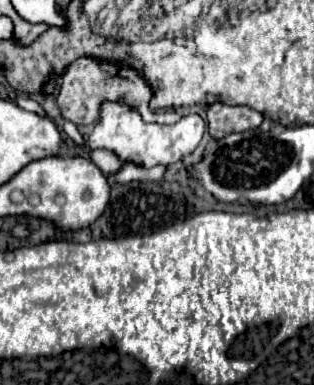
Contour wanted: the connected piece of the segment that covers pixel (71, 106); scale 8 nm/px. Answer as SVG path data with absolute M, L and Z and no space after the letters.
M77 58L69 70L65 72L63 82L59 84L59 96L57 96L57 104L61 108L63 118L75 122L77 126L87 126L93 124L99 118L101 112L101 104L105 100L111 102L121 102L129 108L135 108L141 118L145 122L157 122L157 124L175 124L181 116L171 110L153 110L149 107L151 100L151 88L147 86L147 82L129 66L115 66L111 62L101 62L95 58Z

